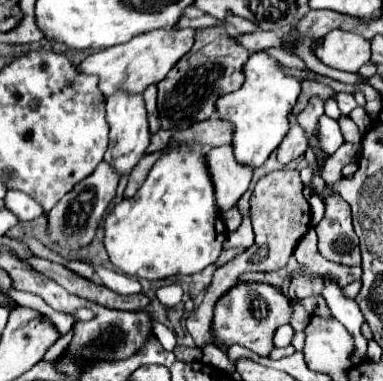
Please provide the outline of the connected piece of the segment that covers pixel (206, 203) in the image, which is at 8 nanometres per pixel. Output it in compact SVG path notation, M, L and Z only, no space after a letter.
M173 148L151 168L147 180L129 200L119 202L105 220L105 248L113 266L133 278L163 280L201 272L213 264L227 236L215 212L205 154L209 148Z

